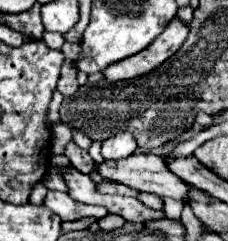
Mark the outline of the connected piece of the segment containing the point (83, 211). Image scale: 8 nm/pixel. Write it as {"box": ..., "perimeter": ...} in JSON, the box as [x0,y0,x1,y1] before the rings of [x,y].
{"box":[44,191,108,221],"perimeter":[[[48,191],[44,205],[54,211],[62,221],[76,221],[80,217],[104,217],[108,211],[100,209],[98,205],[86,205],[80,201],[74,201],[68,193],[62,191]]]}

